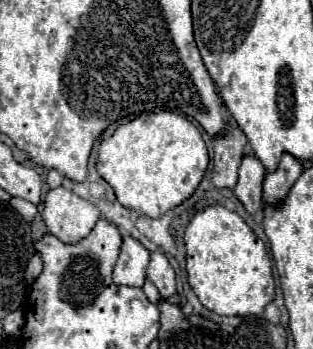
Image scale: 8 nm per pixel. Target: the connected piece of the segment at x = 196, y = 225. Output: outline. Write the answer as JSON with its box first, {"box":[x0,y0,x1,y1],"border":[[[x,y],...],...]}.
{"box":[185,206,275,316],"border":[[[209,206],[197,212],[185,230],[189,284],[201,304],[221,316],[259,316],[275,298],[275,280],[265,244],[237,212]]]}

